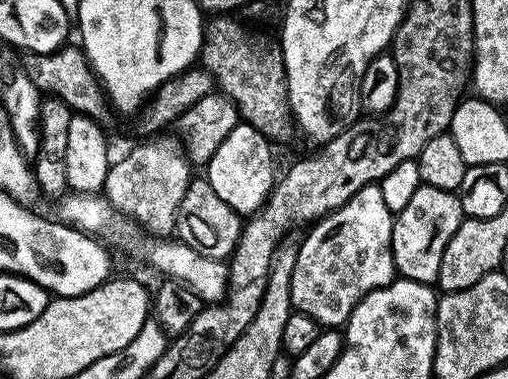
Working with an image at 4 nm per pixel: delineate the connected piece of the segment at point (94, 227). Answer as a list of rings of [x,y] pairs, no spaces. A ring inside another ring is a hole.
[[[66,194],[60,197],[56,204],[55,216],[62,224],[67,224],[70,228],[78,228],[80,232],[92,234],[102,241],[110,240],[111,243],[126,248],[129,252],[141,252],[142,258],[151,267],[165,275],[162,277],[183,285],[194,296],[201,299],[202,303],[218,303],[224,299],[229,277],[228,265],[224,261],[207,258],[206,255],[199,254],[198,251],[192,250],[175,238],[150,237],[145,234],[137,236],[138,229],[121,213],[115,211],[104,195]]]

